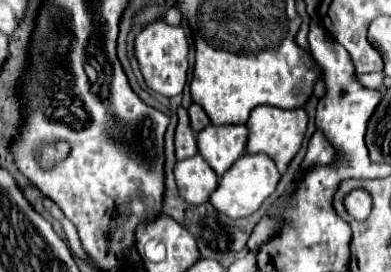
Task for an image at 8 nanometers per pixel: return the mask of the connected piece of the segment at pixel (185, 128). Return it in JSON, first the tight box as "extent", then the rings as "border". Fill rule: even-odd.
{"extent":[174,107,198,159],"border":[[[184,107],[178,109],[178,125],[174,133],[174,147],[176,147],[176,159],[188,159],[198,153],[198,147],[194,147],[194,131],[188,123],[188,113]]]}

